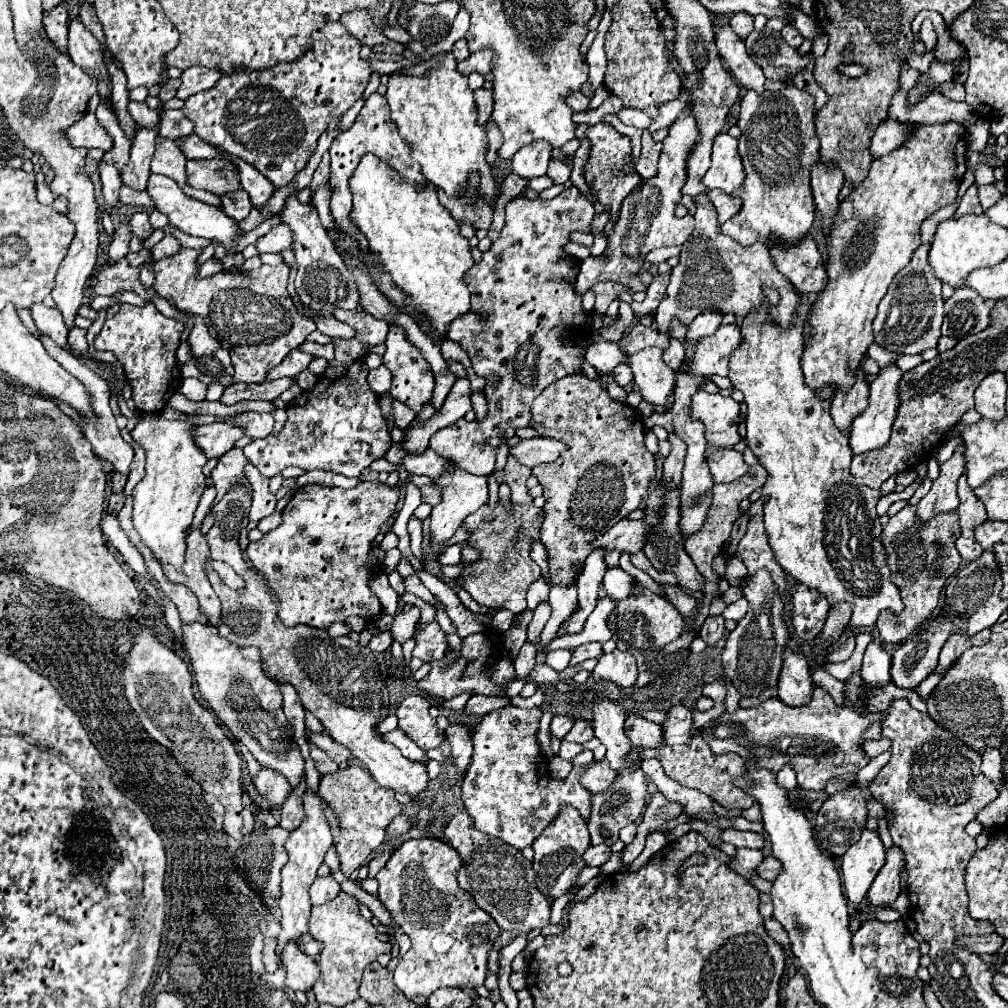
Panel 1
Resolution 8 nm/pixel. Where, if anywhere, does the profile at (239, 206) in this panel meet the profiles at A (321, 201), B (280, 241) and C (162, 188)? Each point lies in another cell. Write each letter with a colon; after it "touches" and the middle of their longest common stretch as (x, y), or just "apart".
A: apart
B: apart
C: touches (228, 215)

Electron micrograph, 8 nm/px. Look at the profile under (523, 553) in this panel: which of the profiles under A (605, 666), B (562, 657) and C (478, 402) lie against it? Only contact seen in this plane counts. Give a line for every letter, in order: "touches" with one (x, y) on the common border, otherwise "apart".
A: apart
B: apart
C: apart

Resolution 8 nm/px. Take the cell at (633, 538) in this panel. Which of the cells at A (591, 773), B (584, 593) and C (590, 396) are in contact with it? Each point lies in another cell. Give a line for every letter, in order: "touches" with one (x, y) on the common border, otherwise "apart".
A: apart
B: touches (599, 548)
C: touches (604, 532)

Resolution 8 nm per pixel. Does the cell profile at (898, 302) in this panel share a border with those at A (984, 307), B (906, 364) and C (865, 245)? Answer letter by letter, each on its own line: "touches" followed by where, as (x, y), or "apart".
A: touches (943, 317)
B: touches (910, 354)
C: touches (886, 293)

